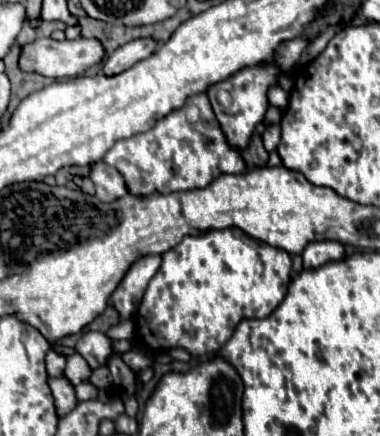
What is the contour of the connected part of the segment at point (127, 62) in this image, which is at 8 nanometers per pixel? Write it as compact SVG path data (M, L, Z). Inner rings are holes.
M137 38L131 40L127 44L123 44L121 48L117 48L113 54L109 54L109 58L103 64L103 72L107 76L119 74L127 68L131 68L135 62L145 60L147 56L151 56L157 48L157 42L153 38Z

